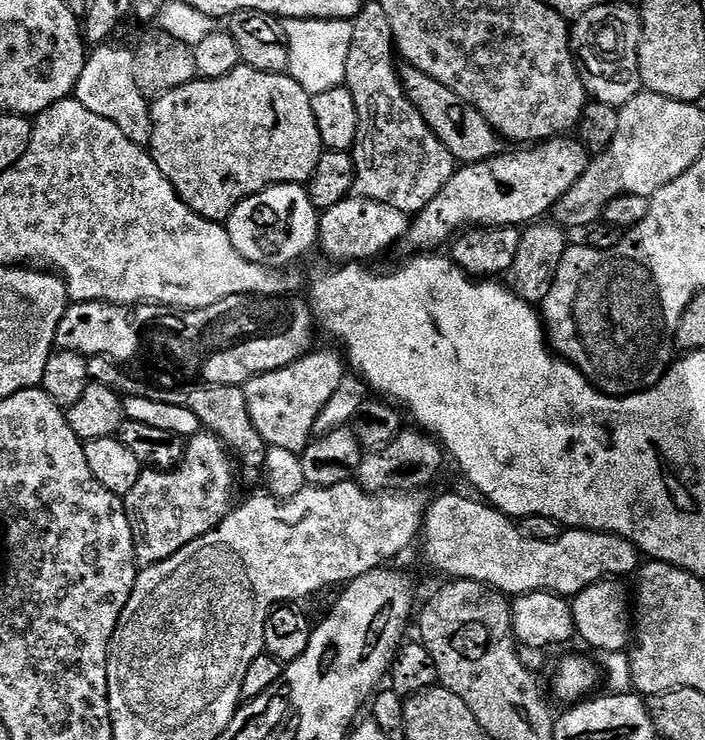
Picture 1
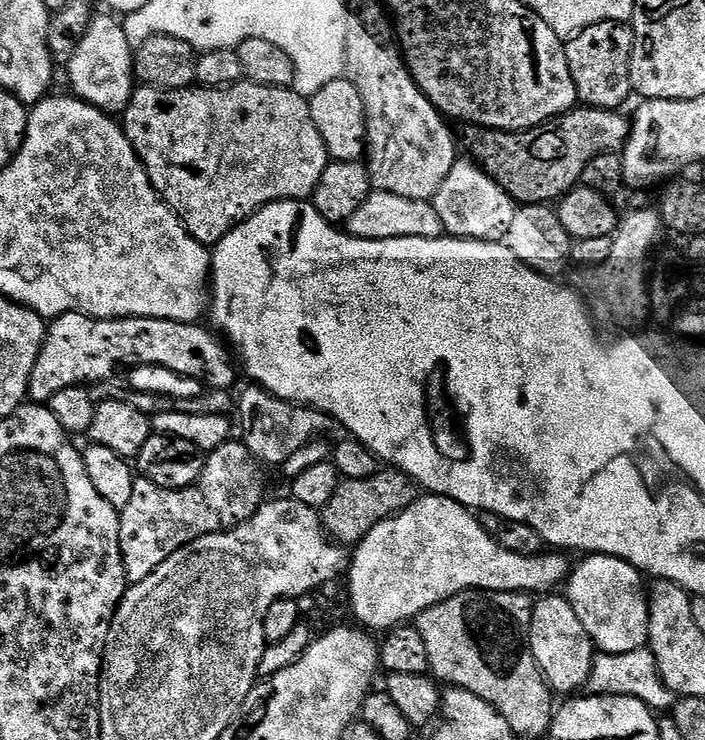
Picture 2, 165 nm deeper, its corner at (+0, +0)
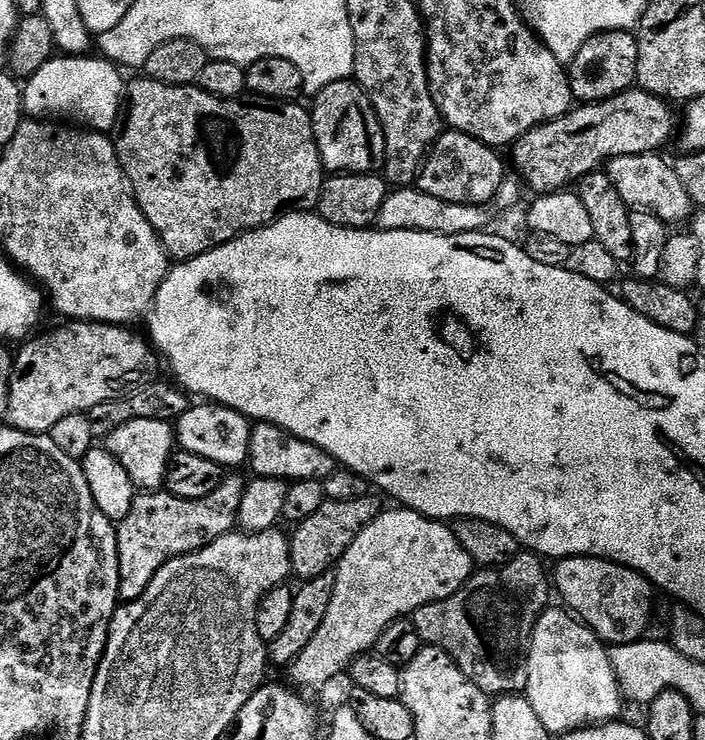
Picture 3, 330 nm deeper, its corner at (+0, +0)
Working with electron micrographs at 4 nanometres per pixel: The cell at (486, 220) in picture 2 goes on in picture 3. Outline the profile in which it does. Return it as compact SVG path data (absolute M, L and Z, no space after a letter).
M455 130L441 131L440 137L432 145L418 173L420 191L451 204L469 206L488 206L493 203L506 178L501 153L489 144L483 144L465 132Z

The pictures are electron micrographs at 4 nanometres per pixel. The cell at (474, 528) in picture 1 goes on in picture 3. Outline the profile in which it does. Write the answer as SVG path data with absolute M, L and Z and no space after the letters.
M396 506L393 512L381 511L375 520L371 520L356 535L334 571L336 585L330 598L330 610L326 610L326 618L322 621L322 626L318 626L318 634L314 634L310 646L306 646L306 650L302 650L302 654L298 654L298 658L290 666L291 683L297 689L320 688L323 684L330 683L335 676L340 676L343 672L345 675L354 661L375 649L386 626L396 620L411 617L411 612L419 613L428 605L448 599L463 589L473 576L474 565L470 554L466 554L466 550L456 541L455 531L447 523L429 520L427 516L413 512L411 508Z

